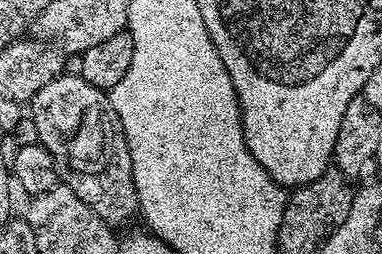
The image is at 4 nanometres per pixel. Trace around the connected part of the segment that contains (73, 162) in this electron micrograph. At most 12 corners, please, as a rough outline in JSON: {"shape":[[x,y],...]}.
{"shape":[[79,73],[30,117],[61,183],[113,228],[137,217],[111,97]]}

